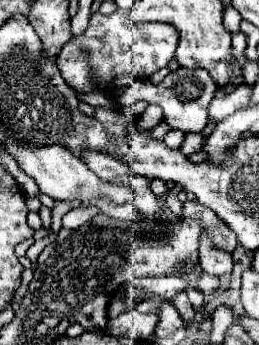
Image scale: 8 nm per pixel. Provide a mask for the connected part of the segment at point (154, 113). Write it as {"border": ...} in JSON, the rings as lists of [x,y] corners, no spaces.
{"border":[[[149,105],[141,117],[141,123],[139,127],[141,129],[153,129],[157,127],[159,123],[163,123],[163,113],[161,113],[161,107],[159,105]]]}

